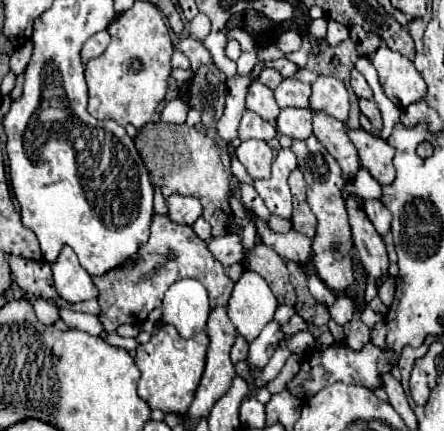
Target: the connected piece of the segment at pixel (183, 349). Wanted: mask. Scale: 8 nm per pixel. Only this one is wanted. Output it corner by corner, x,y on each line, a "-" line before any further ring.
161,324
159,330
151,336
147,344
141,344
135,354
135,362
141,370
139,380
139,396
151,406
159,408
165,414
185,414
193,402
195,390
199,386
199,380
205,370
205,350
207,350
209,338
205,332
195,334
193,338
181,338
175,326

